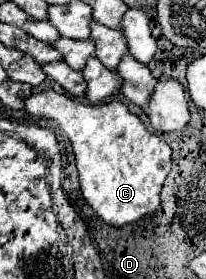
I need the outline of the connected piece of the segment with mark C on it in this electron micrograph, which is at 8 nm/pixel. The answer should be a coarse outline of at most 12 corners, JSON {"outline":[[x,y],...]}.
{"outline":[[43,90],[81,194],[111,226],[159,208],[171,148],[119,100]]}

